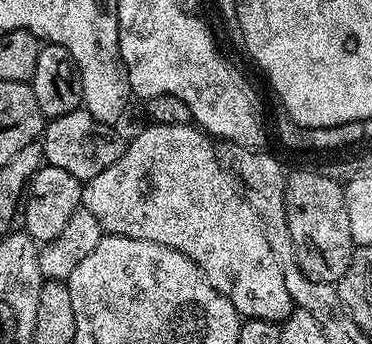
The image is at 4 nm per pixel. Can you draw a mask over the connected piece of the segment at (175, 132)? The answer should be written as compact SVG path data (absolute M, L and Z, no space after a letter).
M149 124L146 127L146 130L139 131L130 140L126 150L124 147L118 153L115 164L111 164L111 168L103 168L103 172L99 172L99 176L90 178L84 183L81 191L81 206L87 212L91 212L91 216L95 216L95 220L99 222L105 234L118 234L135 240L151 240L155 244L163 244L167 248L177 250L183 256L187 256L203 272L203 276L211 284L211 288L215 288L215 292L219 292L223 296L227 296L227 300L231 300L231 304L242 319L258 318L268 322L283 323L295 309L291 296L287 292L287 284L283 284L283 272L267 244L267 236L263 236L263 228L259 224L255 212L251 212L251 208L241 196L240 189L219 164L217 151L209 135L193 124L188 126L183 124L159 124L158 126Z

